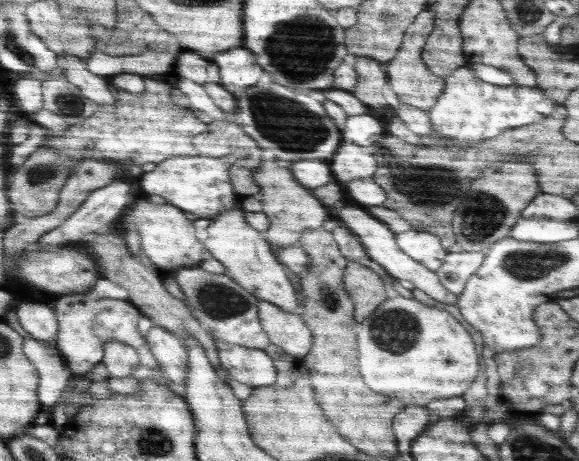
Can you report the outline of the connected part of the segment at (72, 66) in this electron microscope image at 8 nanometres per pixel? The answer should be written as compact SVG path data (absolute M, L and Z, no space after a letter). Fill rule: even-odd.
M57 56L63 68L65 79L77 86L88 100L104 106L110 104L114 106L114 96L108 90L111 83L110 79L105 76L92 74L85 65L83 59L77 56ZM108 80L108 82L106 82Z

